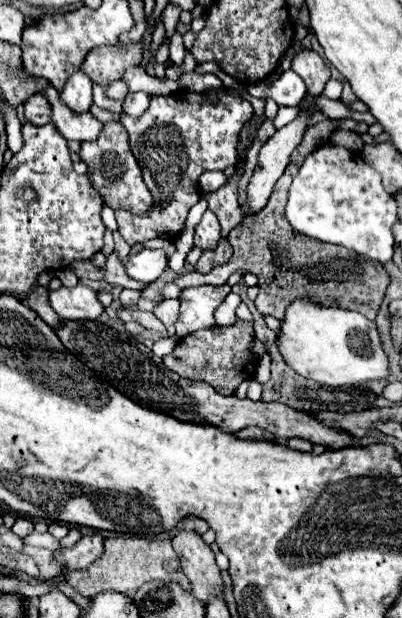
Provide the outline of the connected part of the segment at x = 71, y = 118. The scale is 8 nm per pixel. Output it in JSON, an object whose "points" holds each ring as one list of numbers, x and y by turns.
{"points":[[46,85,42,93,52,107,52,123,56,125,58,133,62,133,68,141,76,139,82,143,82,141,94,141,98,137,102,123,96,121,92,113,72,113,72,109,68,109,60,101,60,93,52,85]]}

